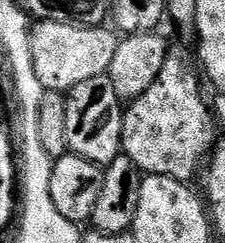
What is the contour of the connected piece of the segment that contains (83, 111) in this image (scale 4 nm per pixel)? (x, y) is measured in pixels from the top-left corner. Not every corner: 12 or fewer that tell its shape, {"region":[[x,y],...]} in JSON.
{"region":[[109,77],[66,91],[67,149],[106,168],[125,103]]}

